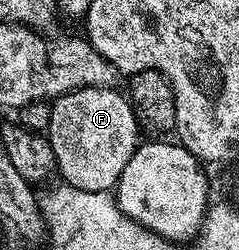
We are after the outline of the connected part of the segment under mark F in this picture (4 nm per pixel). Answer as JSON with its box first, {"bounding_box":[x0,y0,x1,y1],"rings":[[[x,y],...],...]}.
{"bounding_box":[45,88,141,192],"rings":[[[74,88],[63,96],[56,96],[51,104],[49,126],[45,133],[49,146],[53,146],[53,158],[62,183],[77,190],[111,192],[121,178],[121,170],[141,143],[141,129],[130,99],[114,88]]]}

